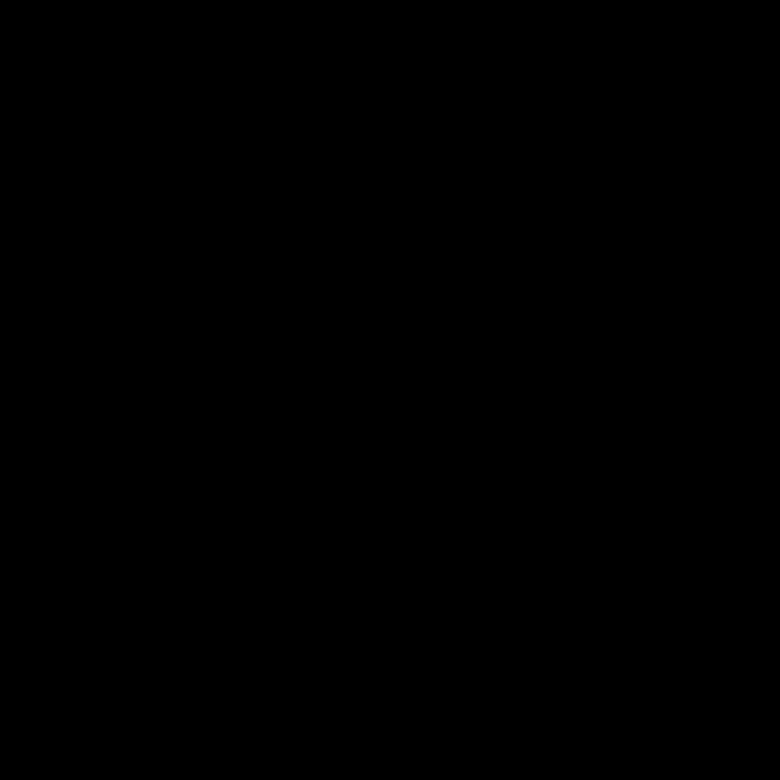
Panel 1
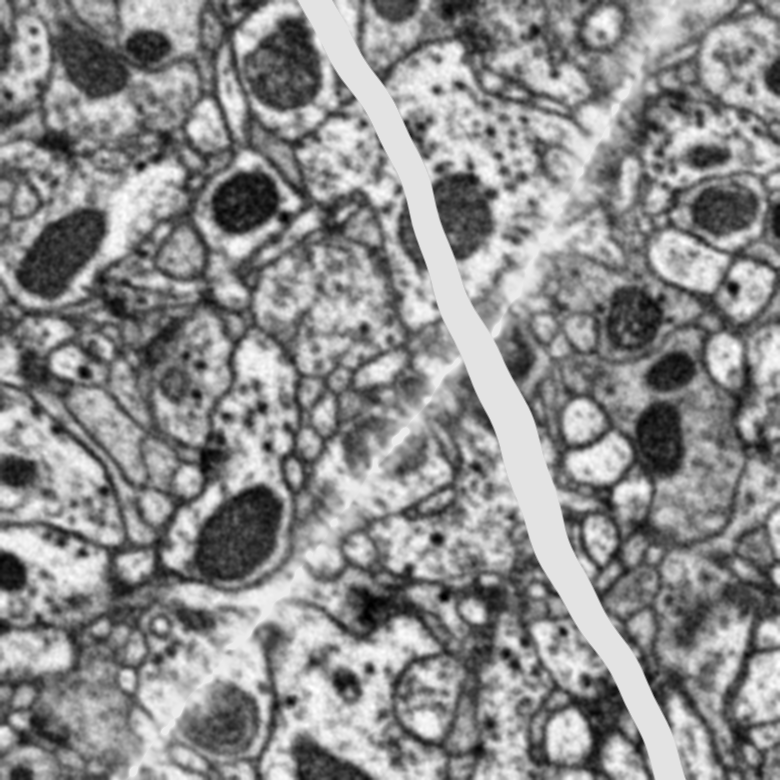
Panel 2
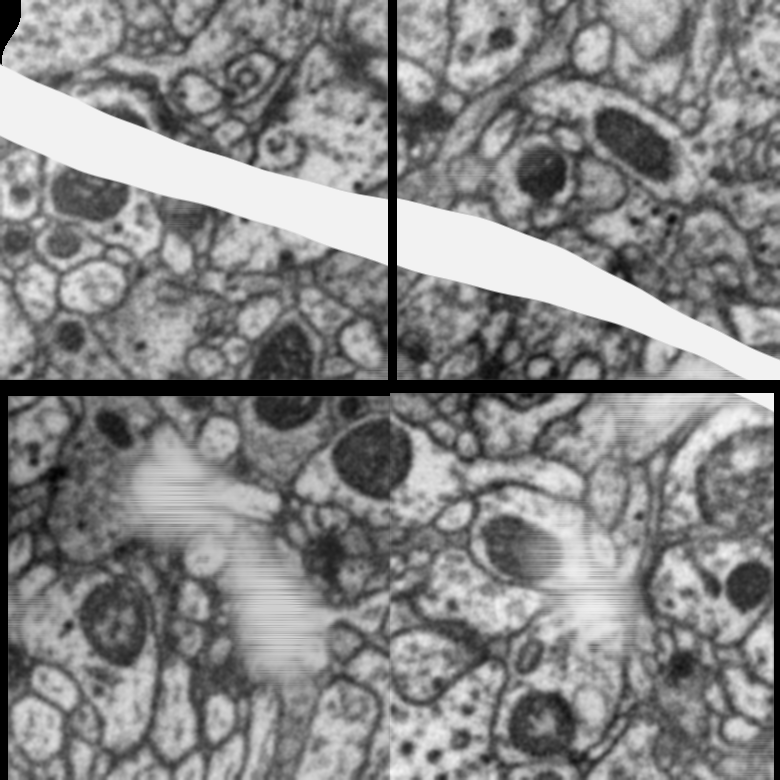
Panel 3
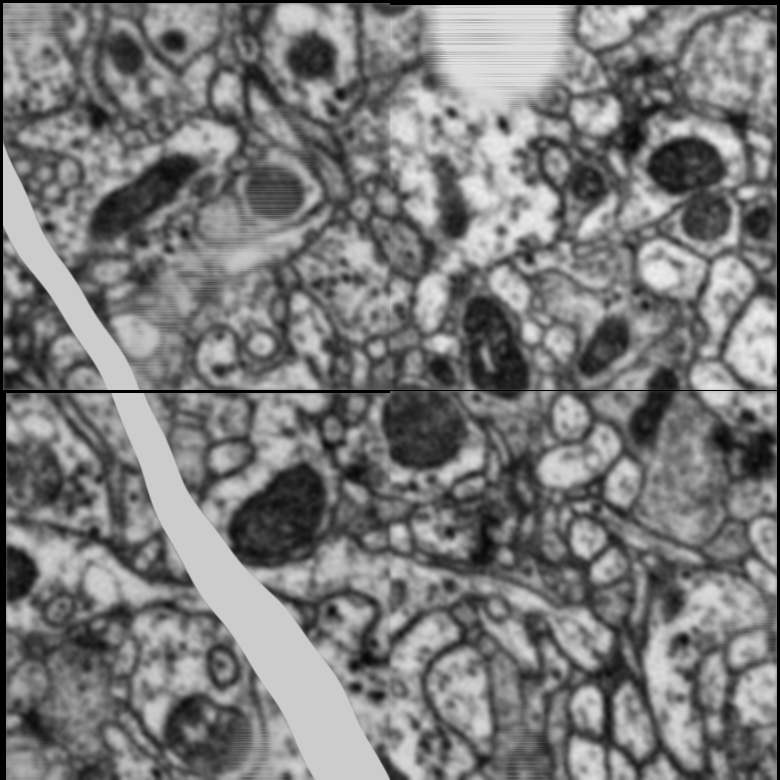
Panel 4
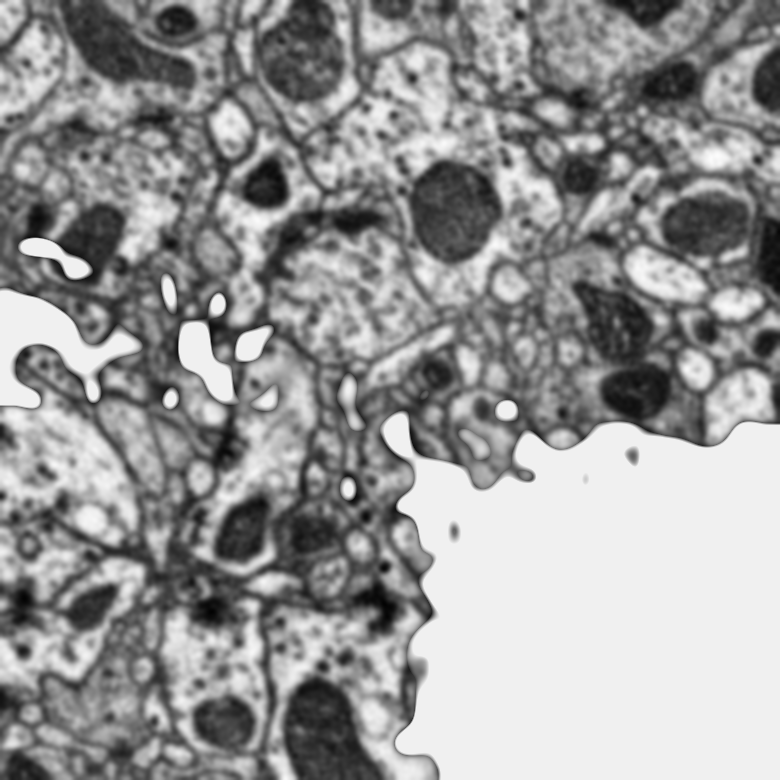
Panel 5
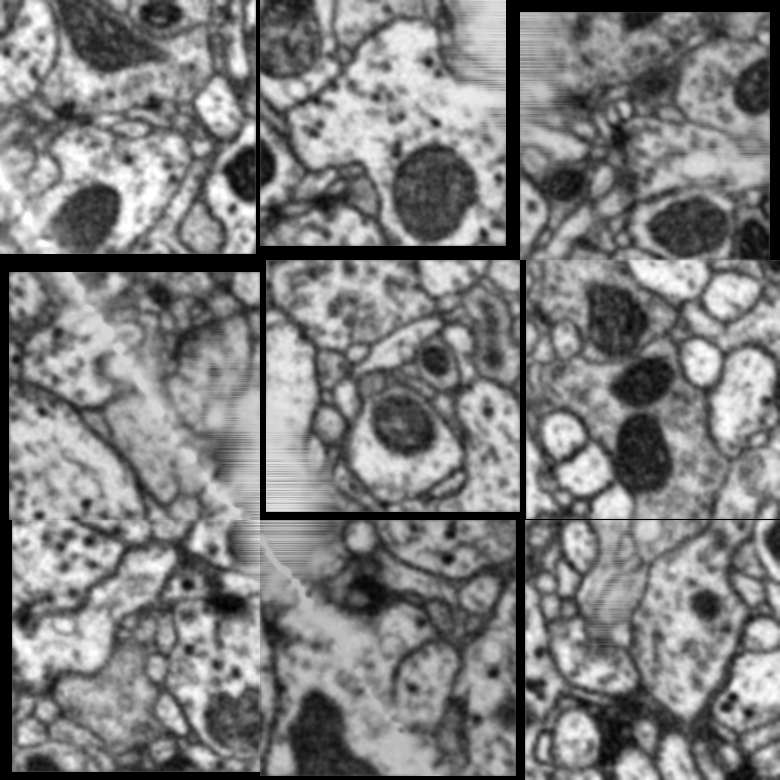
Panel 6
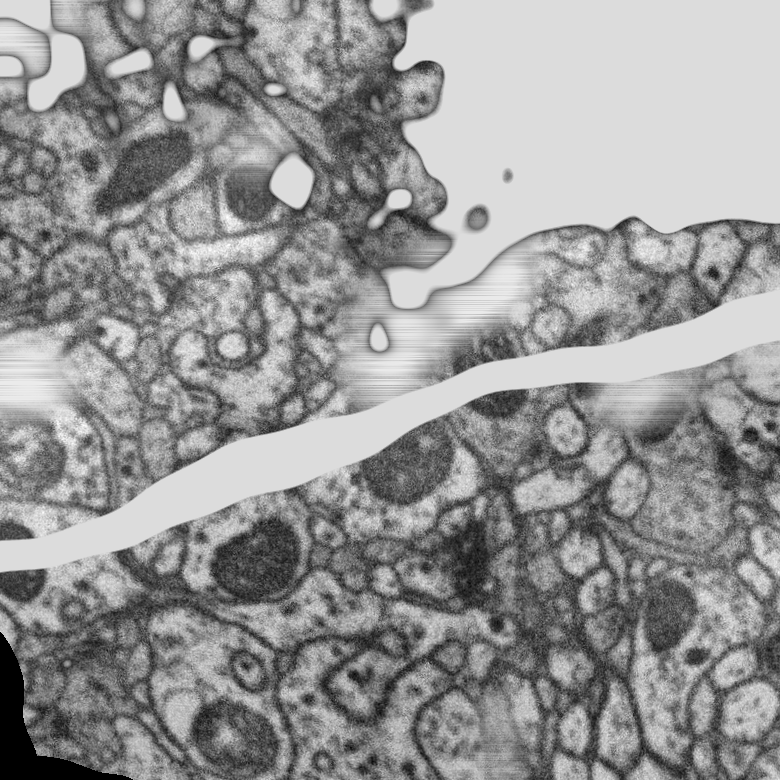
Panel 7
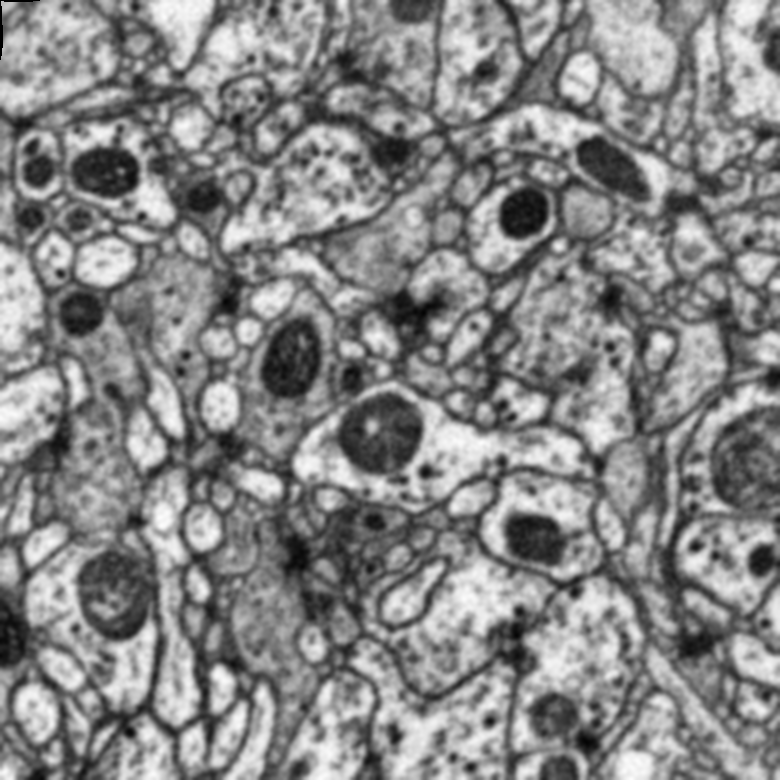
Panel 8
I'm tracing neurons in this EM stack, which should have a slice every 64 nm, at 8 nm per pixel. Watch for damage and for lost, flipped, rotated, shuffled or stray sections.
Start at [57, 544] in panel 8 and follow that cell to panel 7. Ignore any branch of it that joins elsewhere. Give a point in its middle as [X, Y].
[761, 583]

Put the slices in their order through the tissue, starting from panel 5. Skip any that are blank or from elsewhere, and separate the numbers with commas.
5, 6, 2, 4, 7, 3, 8

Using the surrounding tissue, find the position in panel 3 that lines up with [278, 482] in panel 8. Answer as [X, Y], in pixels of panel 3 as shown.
[280, 501]

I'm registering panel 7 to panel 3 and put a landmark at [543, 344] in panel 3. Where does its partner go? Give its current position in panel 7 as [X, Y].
[230, 322]

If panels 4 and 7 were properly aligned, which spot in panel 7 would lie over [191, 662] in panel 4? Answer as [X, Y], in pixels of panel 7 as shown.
[215, 668]

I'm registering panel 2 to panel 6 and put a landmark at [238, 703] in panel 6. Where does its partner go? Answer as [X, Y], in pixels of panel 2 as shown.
[214, 702]

